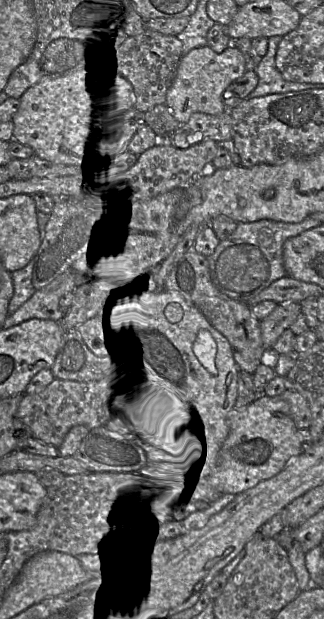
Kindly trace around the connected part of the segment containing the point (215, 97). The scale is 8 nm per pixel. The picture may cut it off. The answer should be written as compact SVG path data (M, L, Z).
M208 45L192 49L181 56L177 63L164 105L180 125L187 123L195 113L222 115L227 112L223 102L224 91L246 71L244 57L234 45L228 46L221 53L216 53Z

